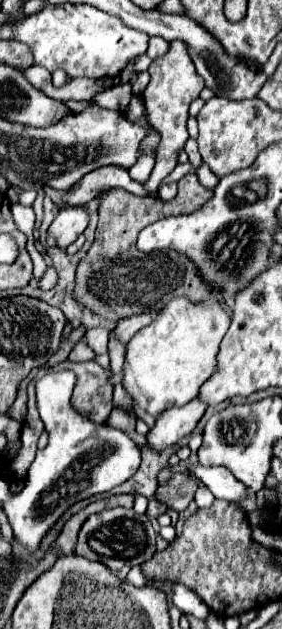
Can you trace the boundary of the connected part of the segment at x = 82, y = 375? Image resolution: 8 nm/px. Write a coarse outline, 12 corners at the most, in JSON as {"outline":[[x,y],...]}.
{"outline":[[63,361],[77,375],[71,405],[93,423],[113,409],[111,371],[95,361]]}

